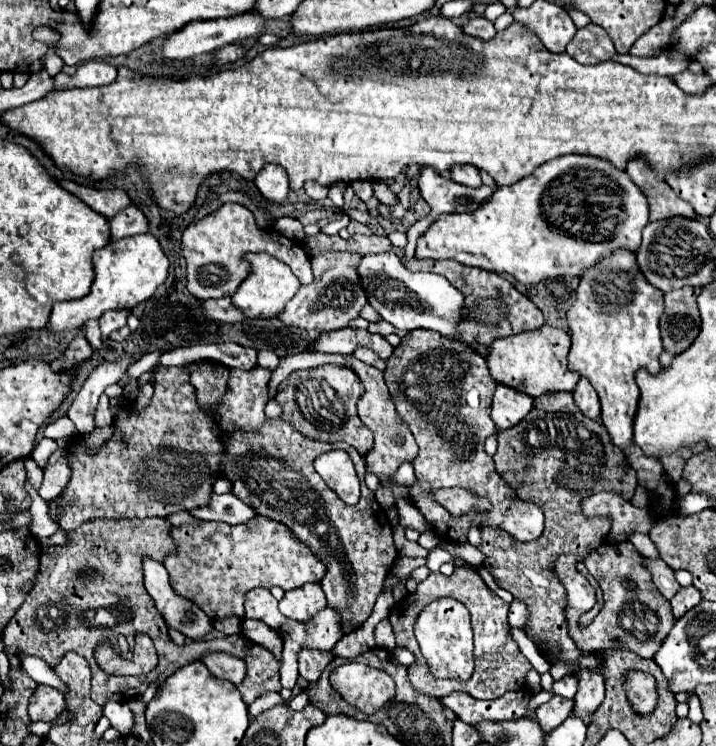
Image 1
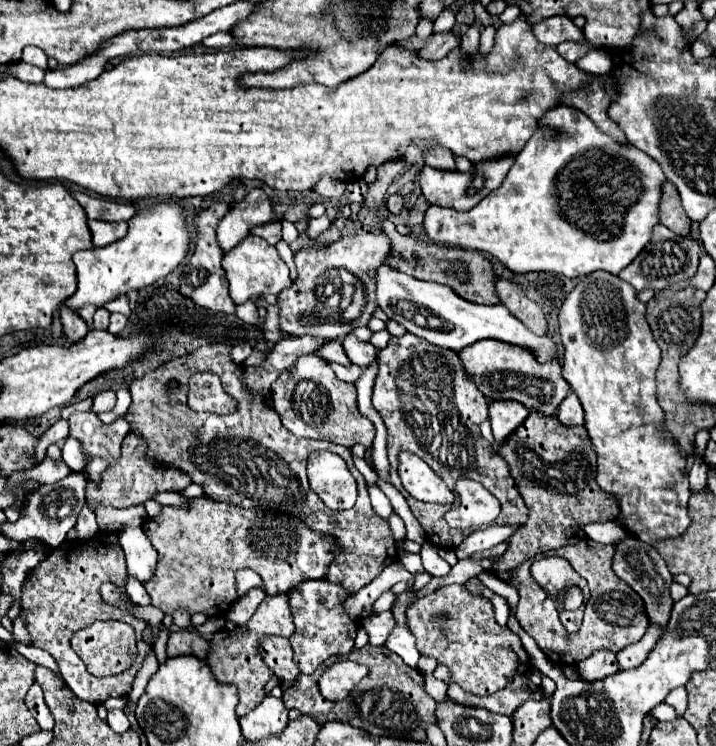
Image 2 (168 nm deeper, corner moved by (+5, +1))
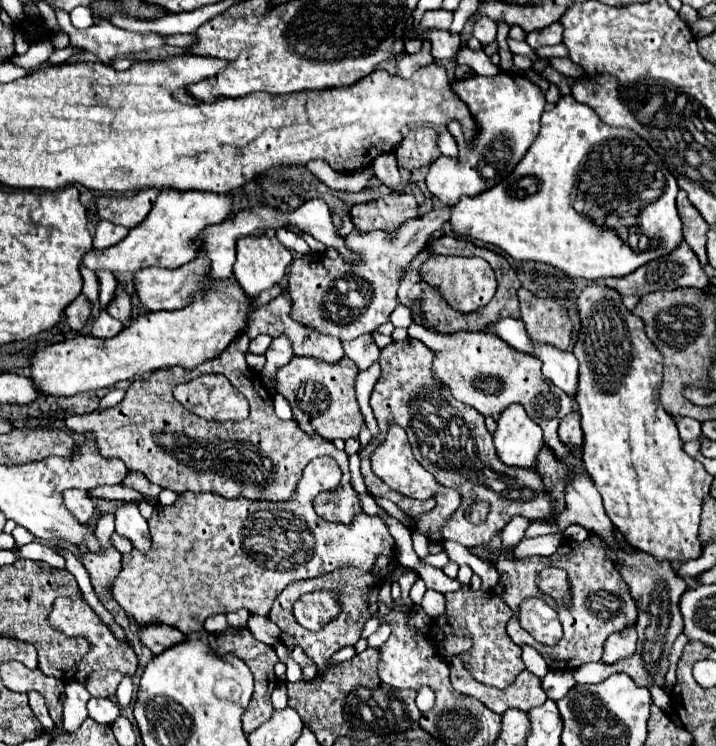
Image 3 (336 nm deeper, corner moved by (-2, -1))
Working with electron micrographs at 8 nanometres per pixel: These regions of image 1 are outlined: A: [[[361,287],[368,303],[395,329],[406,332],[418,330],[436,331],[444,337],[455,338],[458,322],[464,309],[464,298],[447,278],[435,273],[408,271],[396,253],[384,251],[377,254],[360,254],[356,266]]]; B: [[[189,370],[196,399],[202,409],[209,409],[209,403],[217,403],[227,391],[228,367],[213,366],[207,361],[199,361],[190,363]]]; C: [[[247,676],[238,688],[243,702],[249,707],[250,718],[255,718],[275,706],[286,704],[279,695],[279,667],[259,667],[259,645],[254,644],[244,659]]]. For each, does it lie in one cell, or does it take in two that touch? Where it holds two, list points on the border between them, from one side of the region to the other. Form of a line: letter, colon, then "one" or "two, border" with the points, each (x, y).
A: one
B: one
C: two, border (278, 692), (274, 690), (262, 692), (248, 706)

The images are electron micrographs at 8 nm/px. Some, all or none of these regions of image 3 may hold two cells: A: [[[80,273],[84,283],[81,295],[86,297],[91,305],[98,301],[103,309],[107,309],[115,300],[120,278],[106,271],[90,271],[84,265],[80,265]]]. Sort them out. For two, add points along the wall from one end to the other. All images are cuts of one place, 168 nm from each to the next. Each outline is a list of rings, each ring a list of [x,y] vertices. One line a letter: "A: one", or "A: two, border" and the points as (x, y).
A: two, border (96, 272), (99, 283), (98, 301)

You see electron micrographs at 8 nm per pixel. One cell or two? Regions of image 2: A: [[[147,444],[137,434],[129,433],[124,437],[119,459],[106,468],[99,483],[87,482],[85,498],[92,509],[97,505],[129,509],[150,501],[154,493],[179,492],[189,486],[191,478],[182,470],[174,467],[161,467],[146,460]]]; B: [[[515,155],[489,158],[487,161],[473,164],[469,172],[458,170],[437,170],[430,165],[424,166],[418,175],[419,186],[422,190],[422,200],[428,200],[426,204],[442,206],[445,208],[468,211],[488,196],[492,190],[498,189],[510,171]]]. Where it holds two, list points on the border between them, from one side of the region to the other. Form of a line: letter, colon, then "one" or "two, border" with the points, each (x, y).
A: one
B: one

